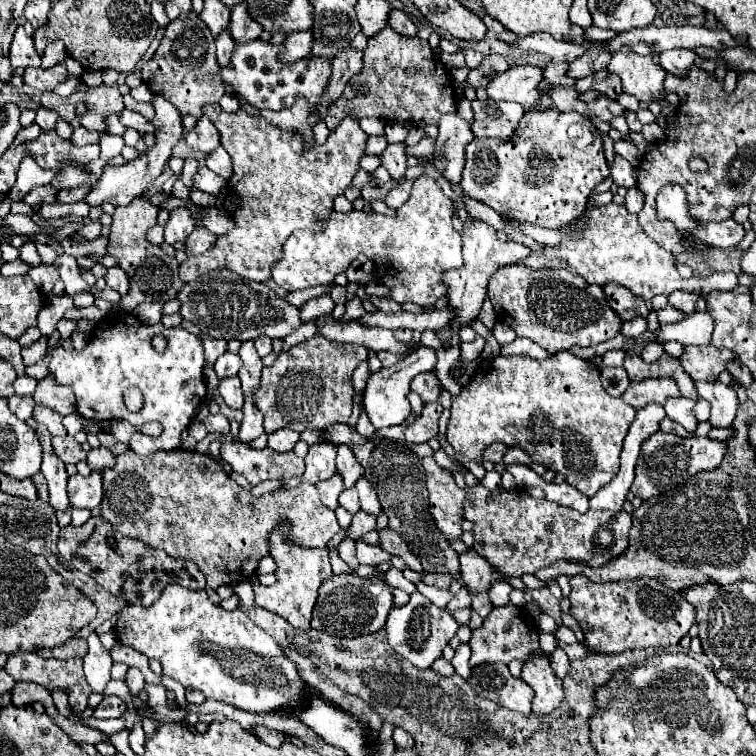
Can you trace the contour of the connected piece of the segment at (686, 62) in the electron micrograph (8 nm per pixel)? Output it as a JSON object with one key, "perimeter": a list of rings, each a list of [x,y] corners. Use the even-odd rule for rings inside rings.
{"perimeter":[[[692,50],[662,52],[660,54],[660,66],[676,78],[686,78],[690,72],[690,66],[694,64],[694,58],[696,58],[696,54],[692,54]]]}

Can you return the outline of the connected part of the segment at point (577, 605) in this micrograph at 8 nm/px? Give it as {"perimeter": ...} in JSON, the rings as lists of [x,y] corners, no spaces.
{"perimeter":[[[584,576],[570,578],[570,614],[578,620],[586,648],[594,654],[620,654],[634,648],[676,646],[694,624],[694,610],[682,596],[662,582],[640,578],[636,582],[590,582]]]}

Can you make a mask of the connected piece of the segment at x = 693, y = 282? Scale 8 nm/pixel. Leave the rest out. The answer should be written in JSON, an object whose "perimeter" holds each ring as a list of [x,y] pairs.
{"perimeter":[[[606,204],[598,208],[590,208],[588,212],[588,228],[582,232],[580,238],[570,240],[570,234],[566,232],[562,244],[558,248],[544,248],[546,256],[566,258],[570,266],[590,284],[604,286],[608,282],[626,286],[634,296],[642,300],[650,300],[656,294],[672,294],[674,290],[686,290],[696,292],[700,296],[708,296],[712,292],[726,292],[734,290],[738,286],[738,276],[734,272],[714,272],[708,278],[688,278],[684,280],[678,270],[674,256],[660,248],[652,238],[646,236],[646,232],[638,226],[638,218],[624,210],[624,206]]]}

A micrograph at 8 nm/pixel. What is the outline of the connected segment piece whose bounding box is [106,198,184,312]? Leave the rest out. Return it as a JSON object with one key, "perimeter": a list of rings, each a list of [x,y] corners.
{"perimeter":[[[138,198],[136,202],[128,206],[118,206],[112,216],[112,226],[108,234],[108,254],[116,258],[118,266],[128,274],[130,278],[130,290],[128,296],[120,302],[120,308],[126,312],[132,312],[140,302],[168,302],[176,298],[178,290],[184,286],[178,278],[178,262],[164,254],[162,248],[156,248],[146,240],[146,232],[150,226],[154,226],[158,220],[158,208],[146,200]]]}

